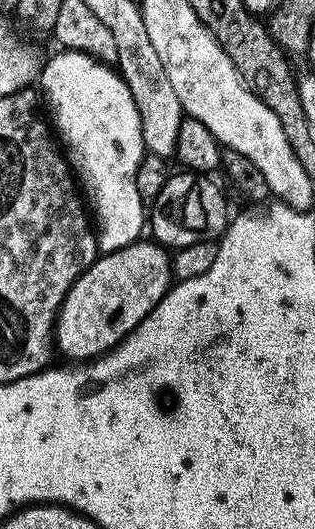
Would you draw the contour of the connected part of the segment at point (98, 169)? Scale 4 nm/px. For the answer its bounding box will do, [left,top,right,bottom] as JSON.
[38,52,146,253]

